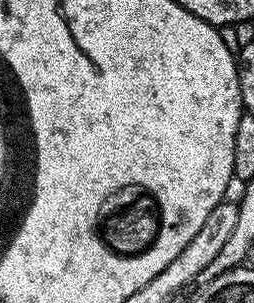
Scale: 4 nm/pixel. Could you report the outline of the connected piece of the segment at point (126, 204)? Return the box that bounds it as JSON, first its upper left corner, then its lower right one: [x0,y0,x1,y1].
[91,176,163,260]

